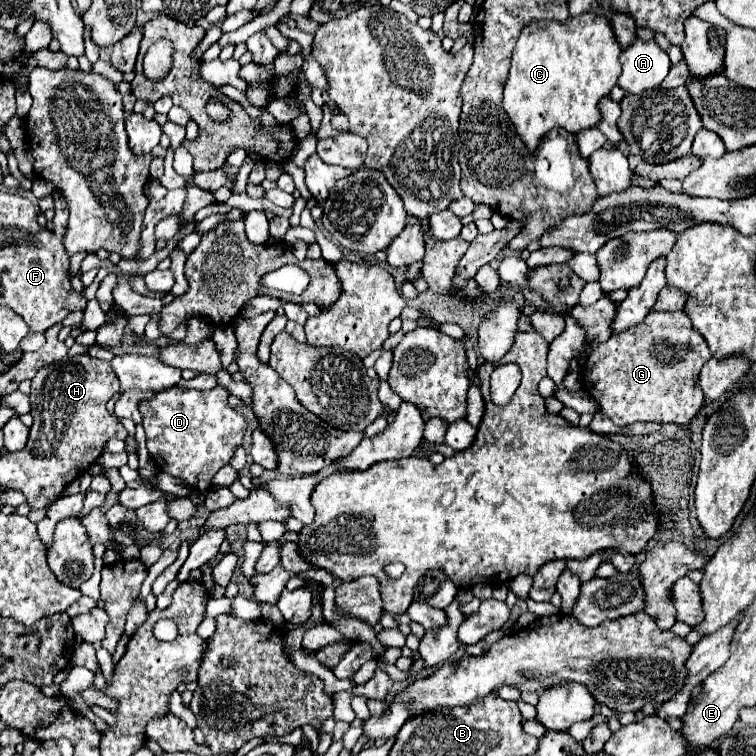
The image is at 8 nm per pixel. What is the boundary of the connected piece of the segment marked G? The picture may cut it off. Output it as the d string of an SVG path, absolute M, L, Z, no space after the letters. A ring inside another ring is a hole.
M649 312L643 324L637 324L631 332L611 336L589 358L581 368L583 388L589 394L593 392L601 412L617 426L633 422L689 424L705 402L697 376L711 352L683 312ZM661 348L667 356L661 356Z

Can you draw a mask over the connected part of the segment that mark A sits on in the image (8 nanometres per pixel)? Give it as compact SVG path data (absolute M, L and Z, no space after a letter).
M635 40L627 50L621 52L619 56L619 62L621 62L621 76L619 76L619 86L629 92L629 94L641 94L643 90L649 90L649 88L657 88L665 76L669 74L669 56L657 46L655 40L649 40L649 42L643 42L643 40Z

